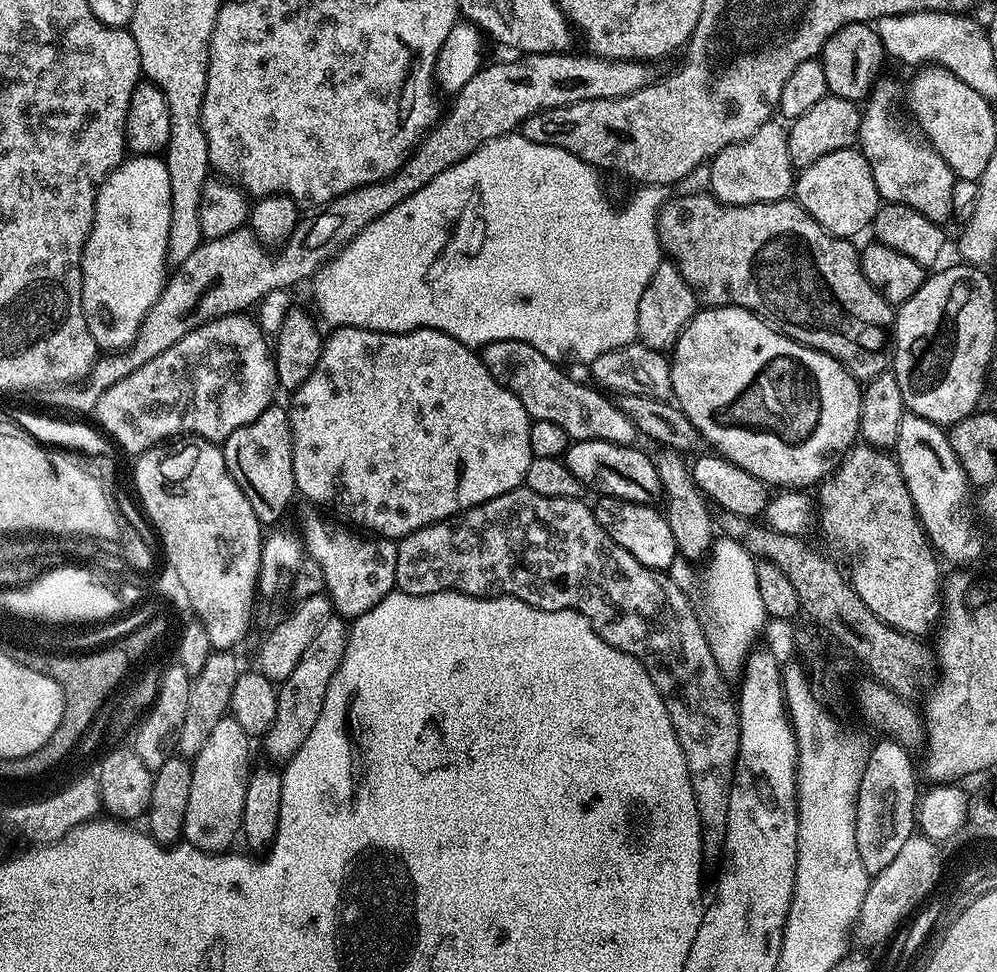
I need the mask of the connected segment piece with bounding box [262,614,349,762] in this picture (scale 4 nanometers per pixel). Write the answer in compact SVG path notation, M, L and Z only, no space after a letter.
M333 614L318 635L306 646L298 666L294 666L294 674L279 685L277 698L277 713L267 732L263 734L264 748L272 760L287 762L299 750L302 742L306 742L306 734L314 730L314 722L318 722L318 714L322 714L322 702L326 702L326 690L338 670L348 645L349 625L340 616Z

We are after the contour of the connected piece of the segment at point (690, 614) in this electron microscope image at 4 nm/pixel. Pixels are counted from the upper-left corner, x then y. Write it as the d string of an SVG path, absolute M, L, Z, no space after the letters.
M521 486L502 494L498 498L490 498L485 504L479 504L473 508L468 508L458 516L452 516L449 520L439 520L437 524L431 524L425 528L414 530L409 536L403 537L397 543L397 572L396 585L399 591L415 596L425 596L435 592L461 592L467 596L483 596L491 598L494 596L513 596L519 600L525 600L530 606L541 608L542 610L566 610L581 612L590 622L590 626L610 646L622 650L626 654L633 656L641 666L650 674L650 682L654 682L654 690L662 698L666 706L666 714L670 714L670 722L674 726L674 734L678 738L678 746L682 746L682 754L686 758L686 770L690 778L690 786L694 790L694 802L698 806L698 818L700 819L700 830L704 833L704 855L712 858L719 857L724 846L723 833L726 830L726 818L728 817L728 795L732 789L732 775L736 769L736 759L738 758L738 746L740 745L740 710L737 697L728 689L729 682L725 674L721 672L714 655L711 654L710 645L703 633L703 626L700 625L696 610L693 608L691 600L686 593L679 588L672 580L667 571L647 568L630 554L630 550L622 550L606 530L598 522L595 511L591 507L587 508L584 500L571 500L570 498L546 498L542 494L534 494L527 486Z

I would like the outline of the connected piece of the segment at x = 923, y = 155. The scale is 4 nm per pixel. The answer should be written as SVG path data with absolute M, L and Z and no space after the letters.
M877 87L869 95L866 103L863 105L860 114L858 147L861 154L866 158L866 162L870 162L870 174L874 174L874 186L878 186L878 194L881 201L910 206L910 210L918 210L918 214L926 214L926 218L930 218L930 222L941 226L947 225L947 220L952 216L952 203L956 200L958 177L952 173L952 167L934 149L919 139L916 141L896 121L896 116L892 113L892 99L896 96L895 90L892 88L879 88Z

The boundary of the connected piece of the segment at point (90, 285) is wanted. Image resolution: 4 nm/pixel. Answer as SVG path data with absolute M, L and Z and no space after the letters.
M159 155L132 156L125 159L124 163L115 168L104 180L104 183L96 189L96 209L94 210L94 222L88 235L88 241L84 243L84 253L80 255L80 269L82 270L82 306L86 314L86 326L94 338L97 349L123 350L131 344L142 326L144 316L158 302L166 283L166 265L168 264L168 239L170 238L170 210L172 209L172 195L170 194L170 174L166 170L163 159Z

